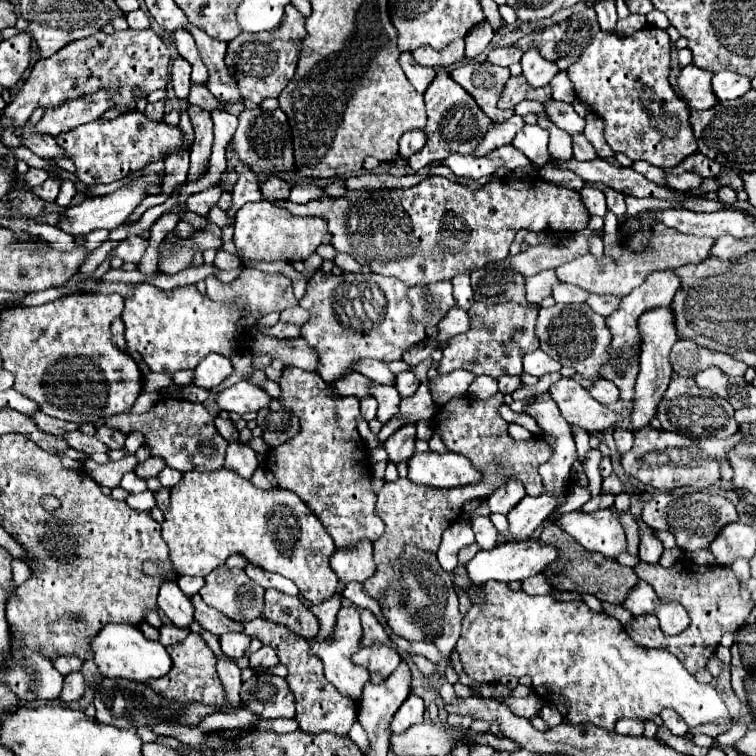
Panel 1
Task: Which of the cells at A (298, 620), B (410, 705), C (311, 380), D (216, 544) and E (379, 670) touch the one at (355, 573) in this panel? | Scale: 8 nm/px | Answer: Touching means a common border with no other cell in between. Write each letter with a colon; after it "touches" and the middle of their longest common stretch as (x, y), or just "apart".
A: apart
B: apart
C: touches (355, 544)
D: touches (330, 566)
E: apart

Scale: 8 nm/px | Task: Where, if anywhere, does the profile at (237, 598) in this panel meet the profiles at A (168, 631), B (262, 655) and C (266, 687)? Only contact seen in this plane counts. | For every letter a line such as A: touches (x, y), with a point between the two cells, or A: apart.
A: apart
B: apart
C: apart

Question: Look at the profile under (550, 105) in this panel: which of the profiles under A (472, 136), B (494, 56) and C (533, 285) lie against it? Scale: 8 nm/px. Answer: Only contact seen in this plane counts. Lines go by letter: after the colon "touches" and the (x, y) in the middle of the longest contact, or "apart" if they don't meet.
A: apart
B: apart
C: apart

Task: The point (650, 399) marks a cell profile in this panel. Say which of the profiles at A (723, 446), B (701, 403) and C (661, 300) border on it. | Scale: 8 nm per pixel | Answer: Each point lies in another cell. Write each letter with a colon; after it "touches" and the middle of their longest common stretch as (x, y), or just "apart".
A: touches (641, 428)
B: touches (662, 397)
C: touches (639, 345)

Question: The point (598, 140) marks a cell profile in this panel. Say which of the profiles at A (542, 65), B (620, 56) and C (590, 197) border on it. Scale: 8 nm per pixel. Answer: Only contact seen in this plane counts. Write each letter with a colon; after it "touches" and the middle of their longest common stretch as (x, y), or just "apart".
A: apart
B: touches (604, 129)
C: apart

